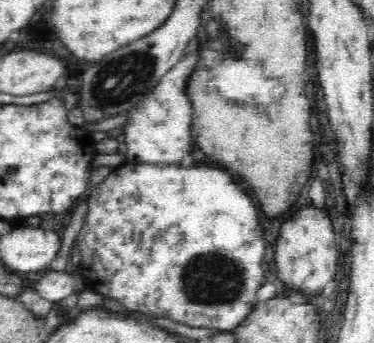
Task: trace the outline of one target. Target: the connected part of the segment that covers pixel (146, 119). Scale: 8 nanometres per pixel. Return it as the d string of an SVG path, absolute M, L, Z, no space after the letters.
M199 51L187 53L165 74L159 85L139 108L129 112L124 130L126 161L143 165L177 165L185 155L191 153L191 107L186 94L188 81L201 59Z

